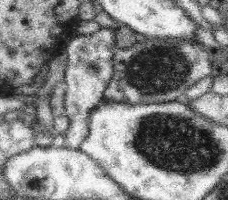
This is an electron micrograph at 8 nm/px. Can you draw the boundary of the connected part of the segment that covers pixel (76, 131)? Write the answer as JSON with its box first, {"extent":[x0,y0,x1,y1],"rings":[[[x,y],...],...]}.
{"extent":[64,28,116,150],"rings":[[[100,28],[90,36],[77,35],[64,46],[67,66],[65,70],[64,115],[68,117],[69,128],[64,133],[64,148],[76,150],[88,137],[88,119],[90,113],[103,102],[104,91],[114,74],[114,51],[116,46],[116,29]]]}

